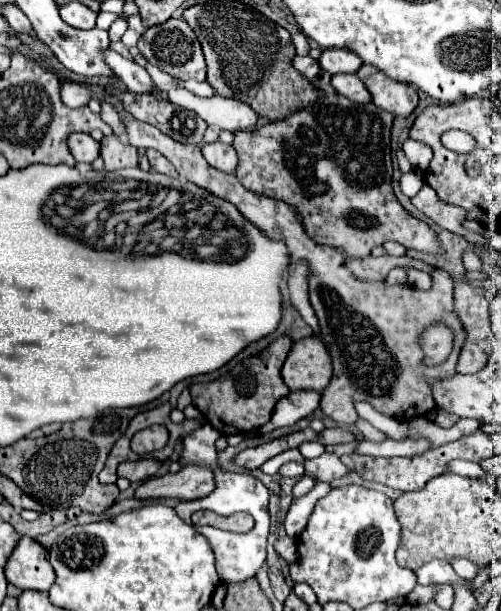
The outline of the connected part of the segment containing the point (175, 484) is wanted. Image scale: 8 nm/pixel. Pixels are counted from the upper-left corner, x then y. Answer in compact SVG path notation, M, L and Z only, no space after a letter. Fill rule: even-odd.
M188 465L178 473L168 473L164 477L152 477L144 481L134 497L136 499L162 499L176 497L180 501L194 501L210 495L214 489L214 475L206 467Z

